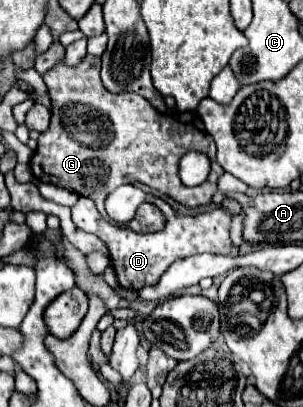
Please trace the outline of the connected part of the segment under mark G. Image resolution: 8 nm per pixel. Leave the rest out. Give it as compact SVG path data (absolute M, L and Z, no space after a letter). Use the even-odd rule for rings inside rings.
M87 54L81 64L77 66L67 66L67 64L57 64L51 68L47 74L43 74L43 80L51 92L51 126L47 132L39 136L39 148L31 160L31 170L39 180L49 180L51 184L57 184L61 188L69 188L73 192L79 192L79 196L87 196L97 204L97 210L101 214L105 212L103 200L105 196L115 190L121 184L127 182L147 182L147 186L157 188L159 192L171 196L177 202L183 202L187 206L199 206L199 204L209 204L211 196L217 190L217 176L221 176L225 170L215 162L215 142L209 136L209 132L203 128L203 120L199 118L197 112L181 112L175 116L167 116L157 112L143 96L139 94L113 94L109 92L99 76L101 68L101 58ZM197 150L203 152L211 158L213 168L209 178L197 186L197 188L187 188L181 184L177 176L177 164L179 158L189 152Z

